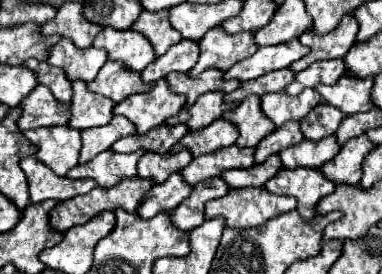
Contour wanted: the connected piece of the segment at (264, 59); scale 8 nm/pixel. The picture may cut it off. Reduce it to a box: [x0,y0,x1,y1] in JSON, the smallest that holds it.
[224,40,308,82]

